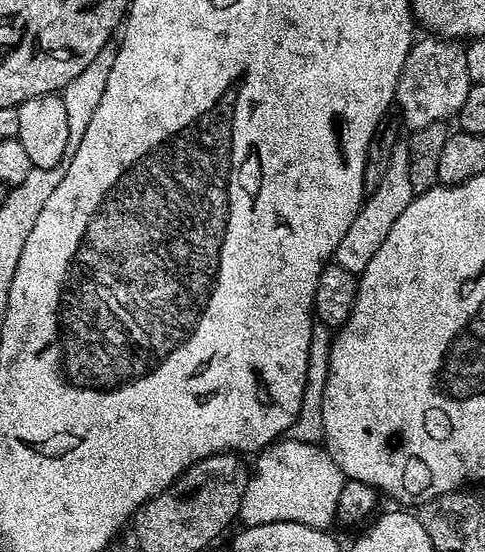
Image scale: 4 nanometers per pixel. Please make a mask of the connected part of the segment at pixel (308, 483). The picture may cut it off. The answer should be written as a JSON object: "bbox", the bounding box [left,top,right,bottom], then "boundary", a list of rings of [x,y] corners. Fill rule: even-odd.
{"bbox":[239,439,347,530],"boundary":[[[278,439],[267,449],[256,454],[257,466],[252,466],[249,482],[243,491],[239,521],[242,526],[262,525],[276,521],[303,523],[307,527],[328,530],[337,516],[337,500],[339,491],[343,491],[343,483],[347,478],[339,471],[335,459],[320,444],[312,445],[309,441],[289,441]]]}

